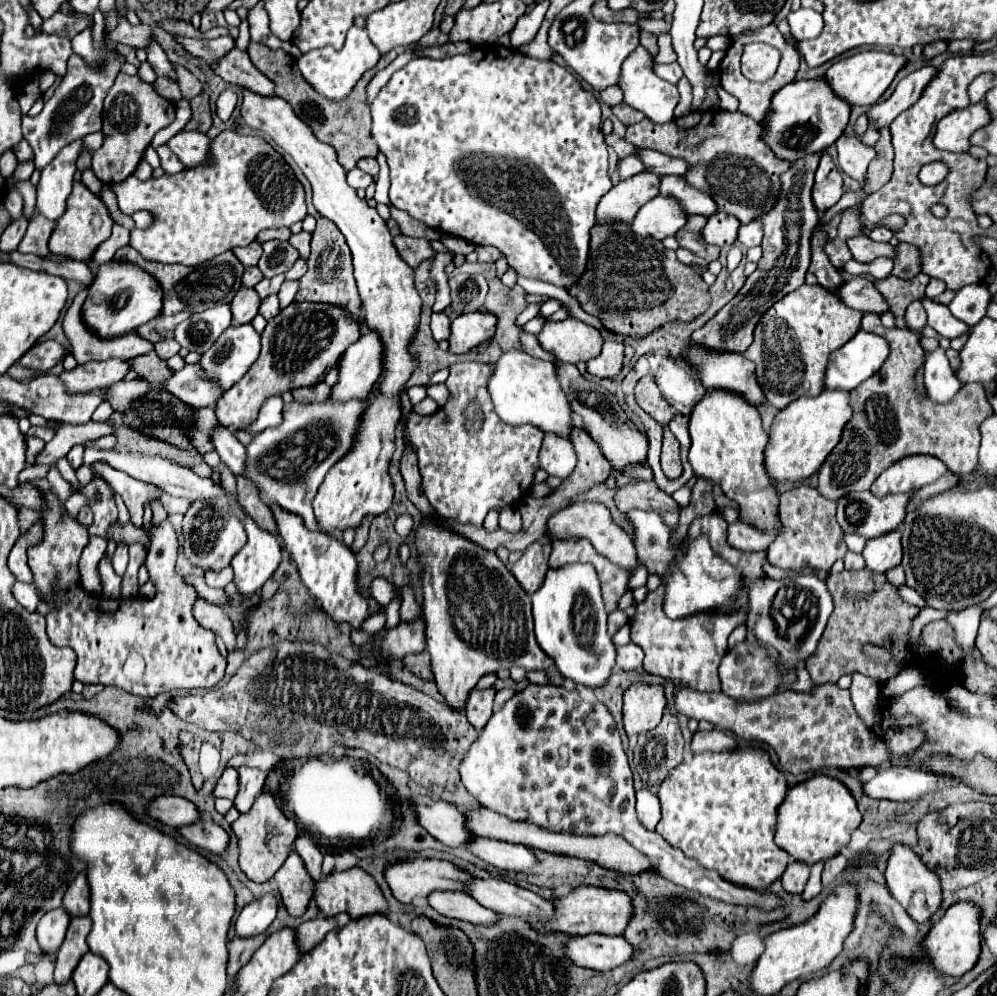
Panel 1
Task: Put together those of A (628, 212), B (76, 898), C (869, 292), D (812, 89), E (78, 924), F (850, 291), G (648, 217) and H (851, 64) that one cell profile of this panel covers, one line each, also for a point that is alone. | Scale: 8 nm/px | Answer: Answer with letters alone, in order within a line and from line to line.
A
B
C F
D
E
G
H

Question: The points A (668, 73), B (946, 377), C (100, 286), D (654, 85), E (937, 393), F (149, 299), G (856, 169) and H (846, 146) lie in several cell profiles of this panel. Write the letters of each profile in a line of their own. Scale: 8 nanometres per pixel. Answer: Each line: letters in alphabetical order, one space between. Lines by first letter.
A
B E
C F
D
G H

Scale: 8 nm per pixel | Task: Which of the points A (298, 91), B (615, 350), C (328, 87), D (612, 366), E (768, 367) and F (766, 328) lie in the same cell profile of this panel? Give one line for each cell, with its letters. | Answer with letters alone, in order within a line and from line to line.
A
B D
C
E F

